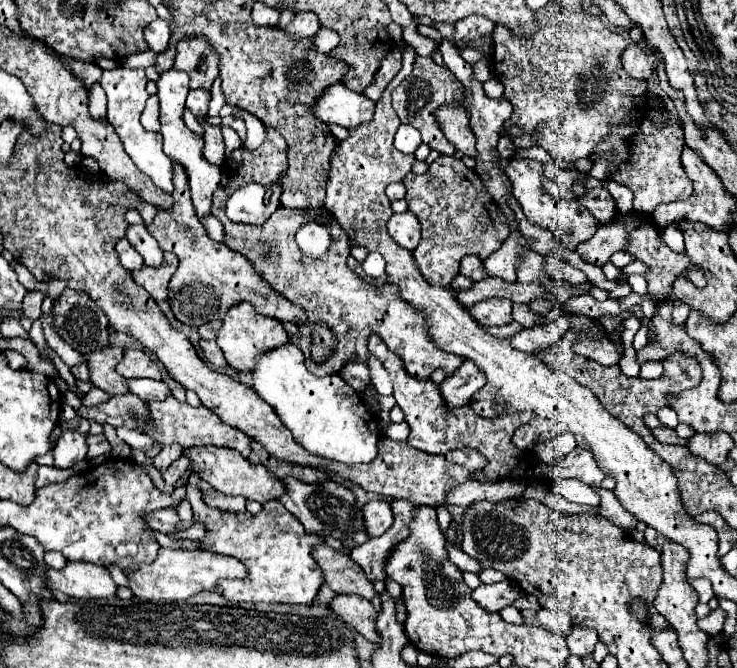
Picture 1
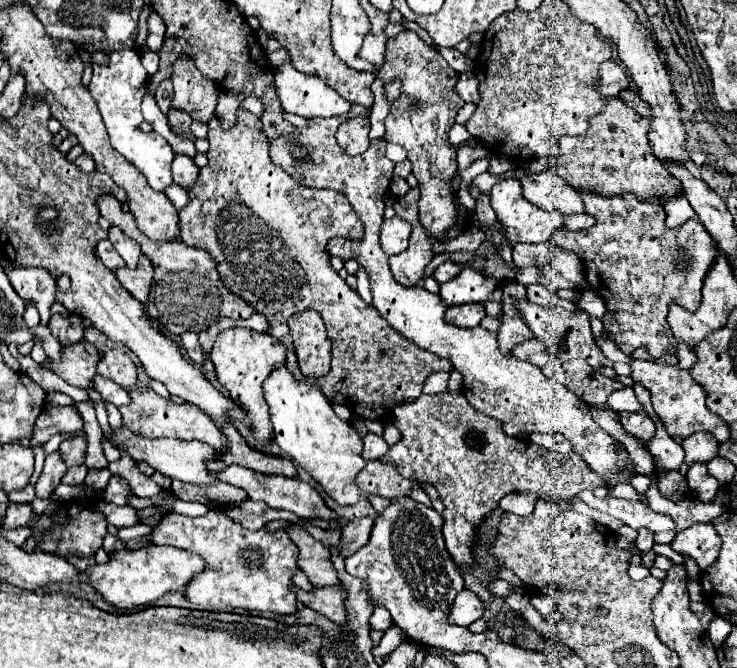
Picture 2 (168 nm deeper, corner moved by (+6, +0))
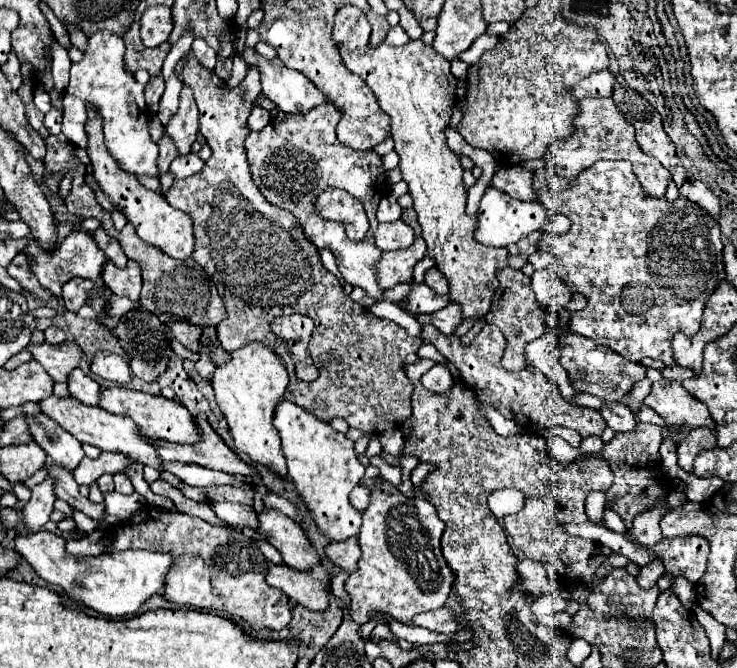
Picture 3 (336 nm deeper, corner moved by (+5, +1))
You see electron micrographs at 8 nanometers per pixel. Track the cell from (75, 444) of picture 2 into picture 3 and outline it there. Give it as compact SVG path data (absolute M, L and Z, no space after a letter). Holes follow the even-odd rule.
M31 415L27 417L27 423L29 435L53 459L55 465L61 465L69 471L79 465L85 453L81 449L81 443L71 433L61 429L55 421L45 415Z

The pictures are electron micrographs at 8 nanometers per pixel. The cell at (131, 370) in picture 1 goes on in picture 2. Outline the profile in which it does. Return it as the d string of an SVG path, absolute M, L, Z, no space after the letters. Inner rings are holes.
M122 350L104 352L100 358L100 364L98 364L98 374L114 380L116 384L120 384L124 388L132 388L138 380L136 364Z

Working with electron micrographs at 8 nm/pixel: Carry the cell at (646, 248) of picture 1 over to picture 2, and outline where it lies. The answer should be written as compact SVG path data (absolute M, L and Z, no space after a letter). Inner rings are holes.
M584 192L584 202L586 202L586 212L596 216L596 224L588 230L556 232L550 238L550 242L556 244L558 248L572 250L582 258L584 272L586 272L586 278L592 290L596 290L604 298L606 308L608 308L606 316L602 318L604 328L608 336L622 348L622 352L630 356L638 346L644 346L652 358L660 358L666 352L674 354L676 342L672 340L672 334L666 322L668 306L672 302L688 310L696 310L696 306L700 306L702 282L718 252L716 242L712 240L712 236L704 230L704 226L698 220L690 220L680 228L666 228L664 208L656 204L640 202L632 198L632 194L622 194L616 198L602 198L602 196Z

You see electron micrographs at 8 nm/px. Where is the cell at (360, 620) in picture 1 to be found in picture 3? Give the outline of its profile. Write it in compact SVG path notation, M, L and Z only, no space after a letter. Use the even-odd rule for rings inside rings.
M269 563L265 581L271 587L281 589L293 603L299 603L311 611L321 611L329 607L329 593L325 593L327 571L321 565L297 571L287 565Z

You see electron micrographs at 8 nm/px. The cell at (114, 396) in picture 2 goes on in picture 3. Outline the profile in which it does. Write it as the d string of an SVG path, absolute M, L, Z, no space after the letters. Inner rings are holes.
M75 367L69 373L67 385L69 385L69 395L73 399L77 399L79 403L85 403L85 405L97 405L97 397L101 393L101 387L91 377L87 377L79 367Z

